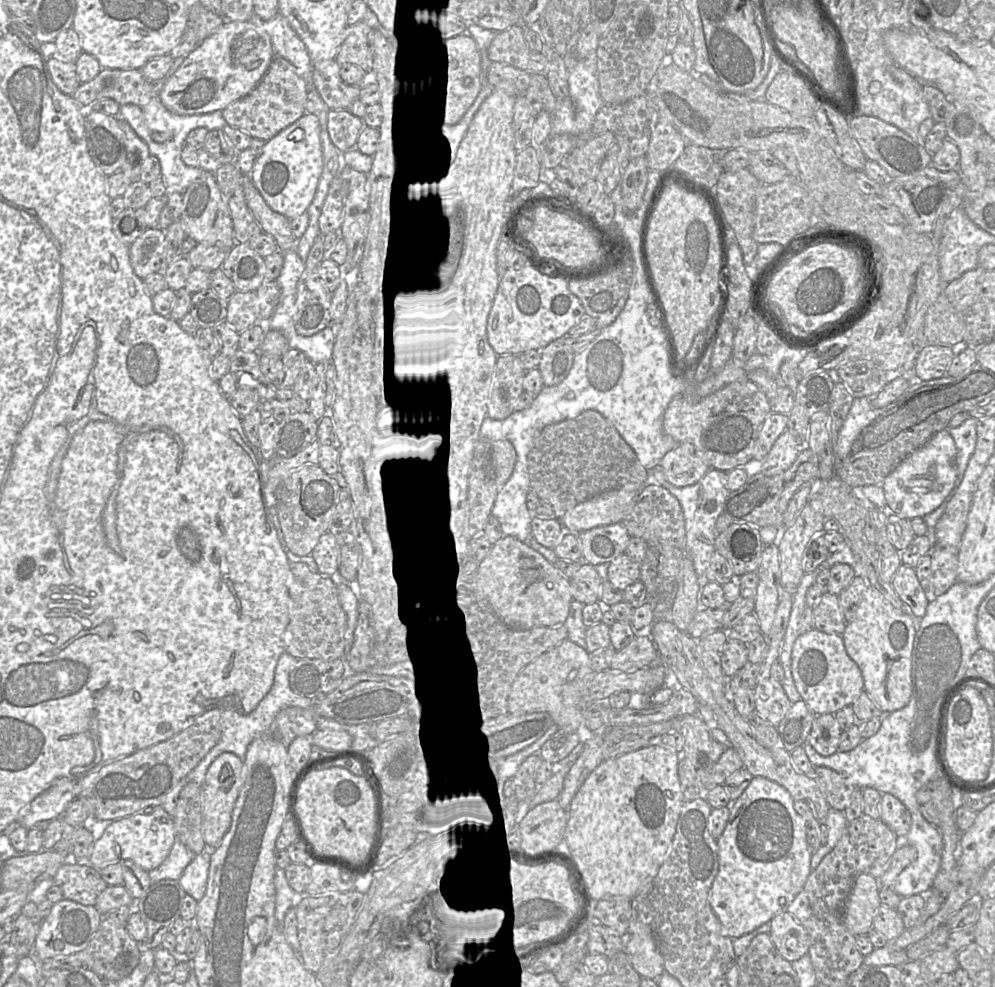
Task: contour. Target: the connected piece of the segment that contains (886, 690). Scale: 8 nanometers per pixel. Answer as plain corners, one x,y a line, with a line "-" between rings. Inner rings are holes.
869,585
853,619
846,623
841,635
847,654
861,670
864,692
884,714
904,708
911,699
916,632
913,618
894,608

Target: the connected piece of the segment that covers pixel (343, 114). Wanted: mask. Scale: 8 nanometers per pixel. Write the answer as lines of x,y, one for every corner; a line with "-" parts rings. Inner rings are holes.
330,110
328,113
330,139
333,145
343,153
356,147
363,128
362,119
353,116
348,110

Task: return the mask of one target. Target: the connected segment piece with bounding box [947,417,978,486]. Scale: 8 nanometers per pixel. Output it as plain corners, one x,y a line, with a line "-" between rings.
969,417
960,426
947,428
953,437
956,447
956,466
958,471
957,486
963,478
970,457
972,456
977,442
977,419

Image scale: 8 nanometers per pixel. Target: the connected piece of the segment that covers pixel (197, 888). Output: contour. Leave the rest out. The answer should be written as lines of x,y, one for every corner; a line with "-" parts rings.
205,850
203,853
194,856
178,880
185,892
196,901
201,900
205,895
209,864
210,850

